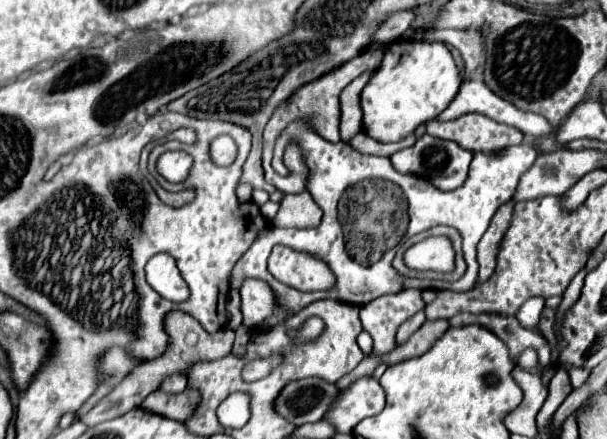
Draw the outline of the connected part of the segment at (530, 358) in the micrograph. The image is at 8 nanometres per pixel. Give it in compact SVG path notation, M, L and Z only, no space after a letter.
M525 348L523 352L521 352L521 356L519 356L519 364L523 366L523 368L535 368L537 366L537 354L535 354L535 350L531 350L531 348Z

